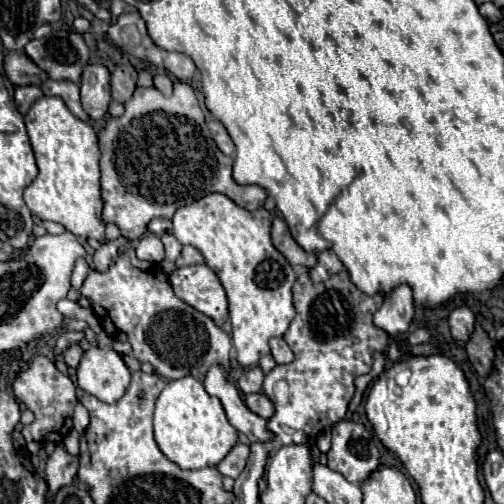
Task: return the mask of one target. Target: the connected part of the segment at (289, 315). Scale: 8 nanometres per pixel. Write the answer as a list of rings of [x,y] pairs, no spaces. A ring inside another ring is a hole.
[[[207,194],[179,208],[171,220],[173,236],[181,244],[195,246],[205,256],[205,264],[219,276],[227,292],[233,346],[243,368],[257,366],[259,358],[269,354],[269,338],[283,336],[295,316],[291,286],[297,276],[271,242],[271,222],[273,216],[265,208],[249,212],[225,194]]]

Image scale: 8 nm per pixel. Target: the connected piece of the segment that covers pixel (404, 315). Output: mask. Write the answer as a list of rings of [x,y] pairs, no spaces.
[[[401,284],[391,290],[389,296],[385,296],[383,306],[375,312],[375,326],[387,330],[391,336],[403,334],[409,328],[409,322],[415,314],[415,302],[413,302],[413,288],[407,284]]]

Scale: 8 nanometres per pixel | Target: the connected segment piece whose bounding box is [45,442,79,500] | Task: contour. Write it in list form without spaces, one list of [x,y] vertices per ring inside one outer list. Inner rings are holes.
[[[63,442],[57,444],[55,452],[49,456],[47,460],[47,484],[49,484],[49,494],[47,494],[47,500],[53,498],[53,494],[65,486],[65,484],[71,484],[77,476],[77,470],[79,470],[79,456],[71,456]]]

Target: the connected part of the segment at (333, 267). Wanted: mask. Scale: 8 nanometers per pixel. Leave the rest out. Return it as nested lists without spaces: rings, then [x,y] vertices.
[[[331,250],[319,252],[317,258],[319,258],[319,264],[317,264],[317,268],[313,270],[313,274],[319,272],[319,270],[321,270],[321,272],[327,272],[327,274],[335,274],[335,272],[343,270],[343,262],[341,262],[341,260],[337,258],[337,254],[331,252]]]

